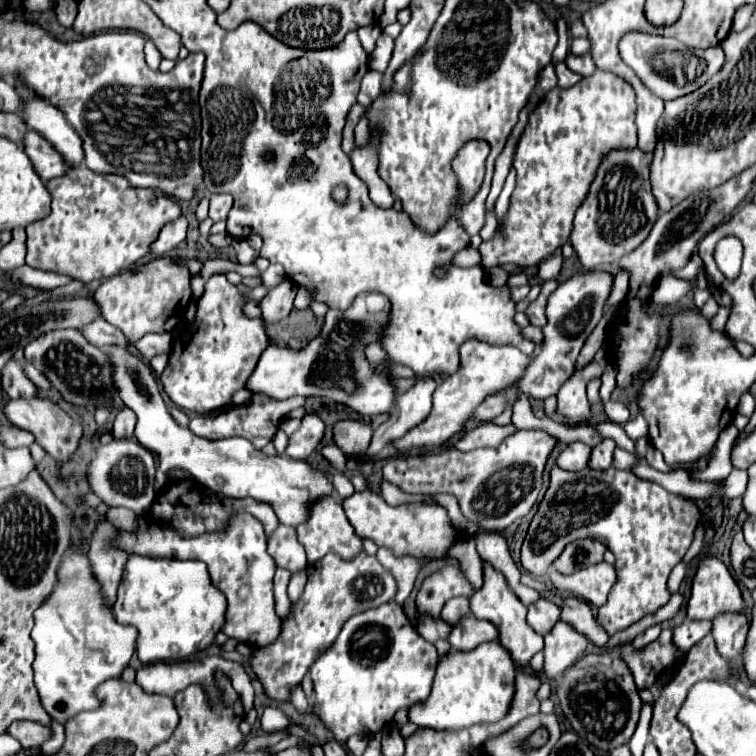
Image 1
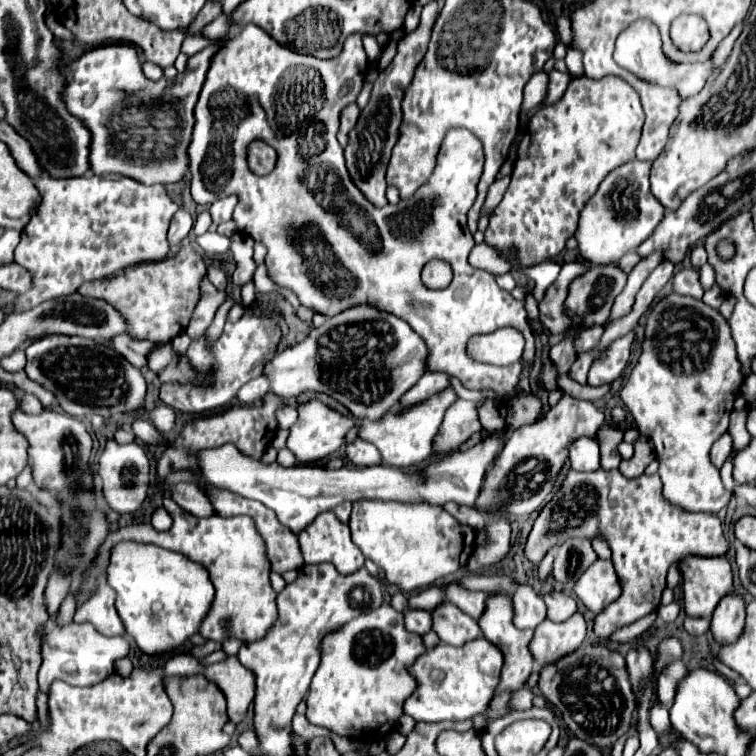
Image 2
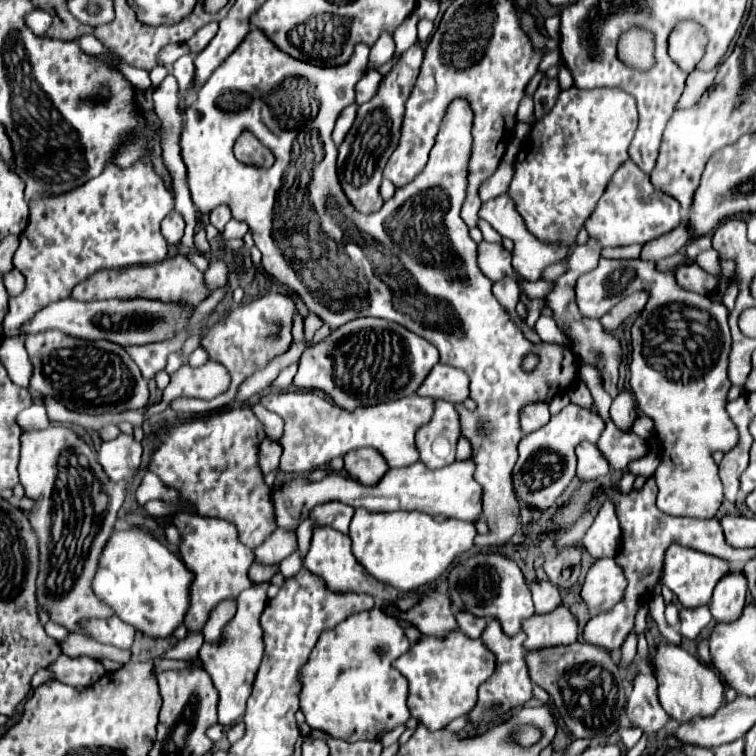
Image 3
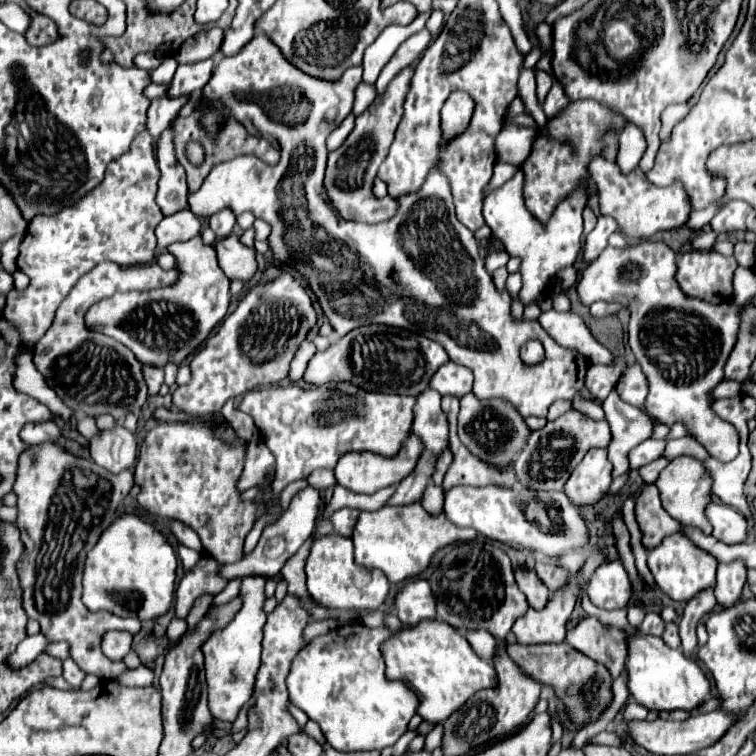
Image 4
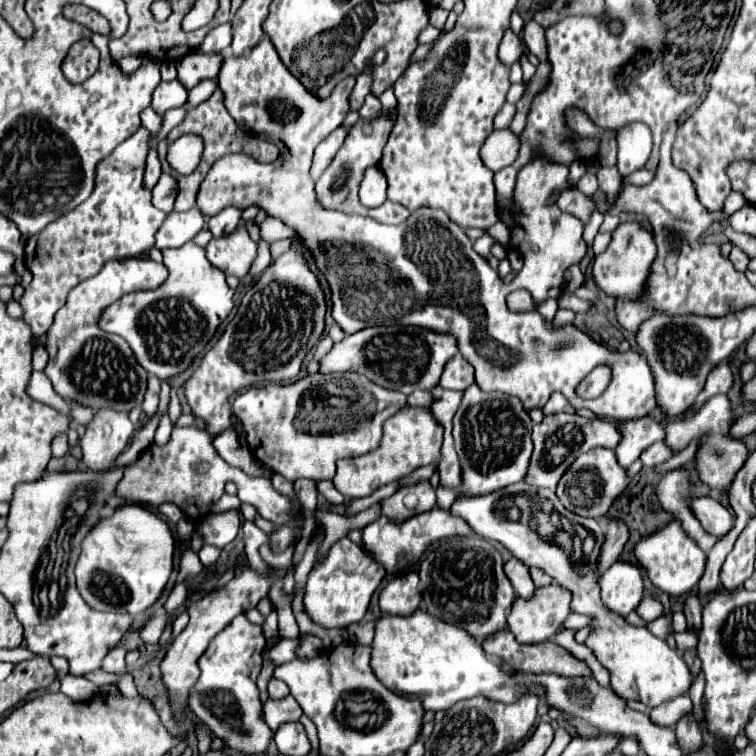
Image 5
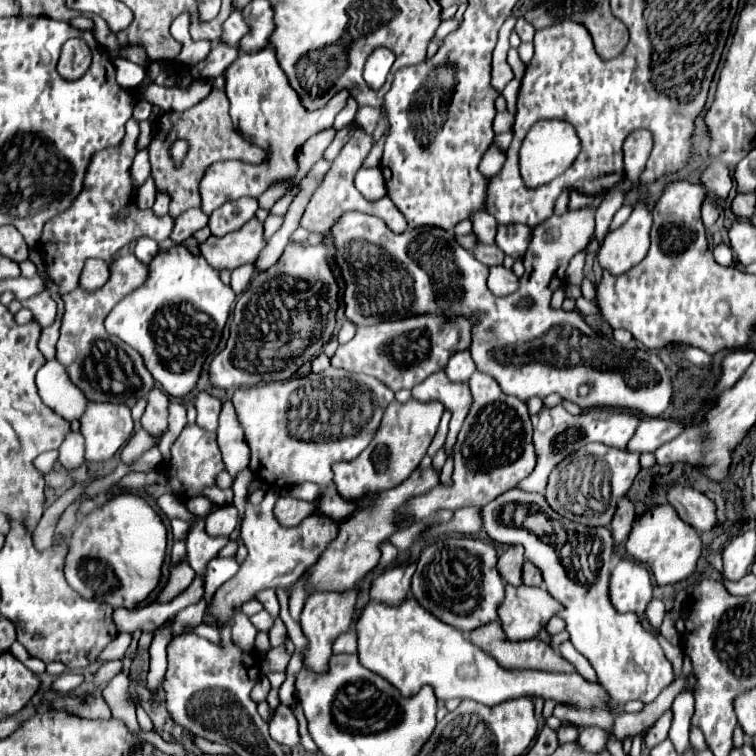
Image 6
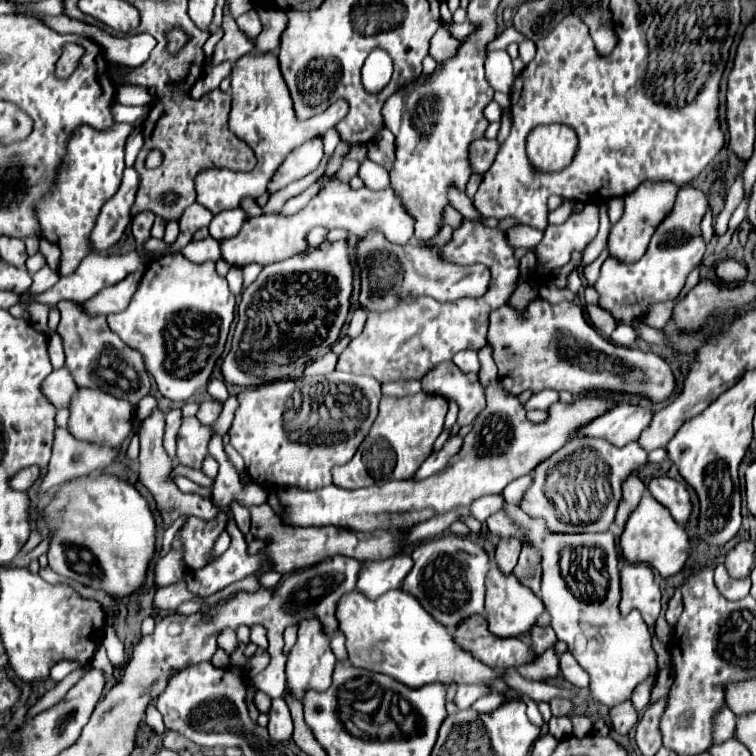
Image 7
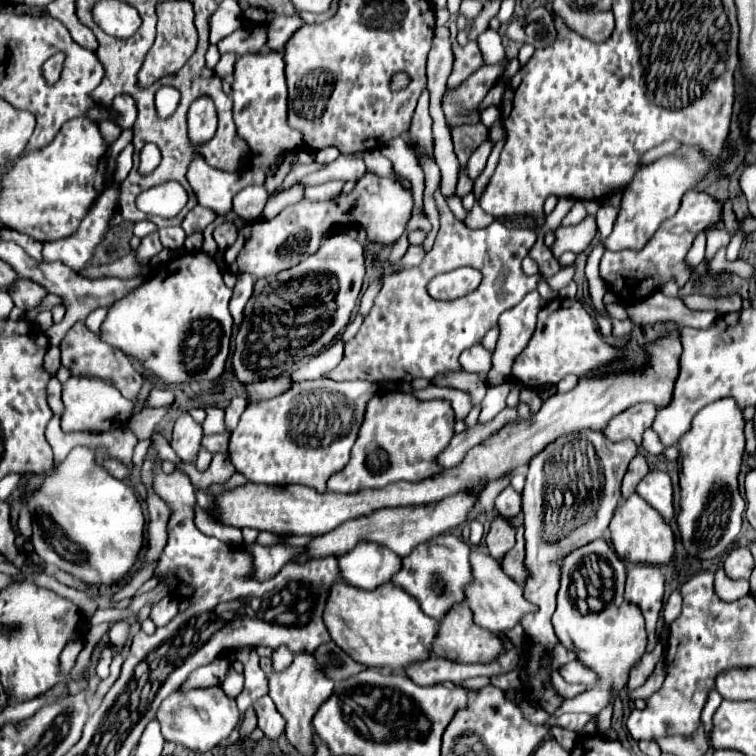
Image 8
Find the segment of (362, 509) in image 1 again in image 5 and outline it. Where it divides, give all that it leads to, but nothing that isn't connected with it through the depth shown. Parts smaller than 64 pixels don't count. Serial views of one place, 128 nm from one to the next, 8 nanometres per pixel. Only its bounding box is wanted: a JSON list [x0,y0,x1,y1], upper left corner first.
[362,508,472,572]

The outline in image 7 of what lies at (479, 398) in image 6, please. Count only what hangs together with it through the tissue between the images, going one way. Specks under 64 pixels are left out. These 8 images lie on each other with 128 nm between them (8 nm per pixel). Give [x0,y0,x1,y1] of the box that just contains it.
[278,346,612,530]

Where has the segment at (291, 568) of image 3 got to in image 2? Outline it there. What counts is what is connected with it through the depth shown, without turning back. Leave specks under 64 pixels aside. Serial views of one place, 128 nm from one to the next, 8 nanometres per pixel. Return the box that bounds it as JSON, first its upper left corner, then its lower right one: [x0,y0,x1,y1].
[194,430,504,534]

